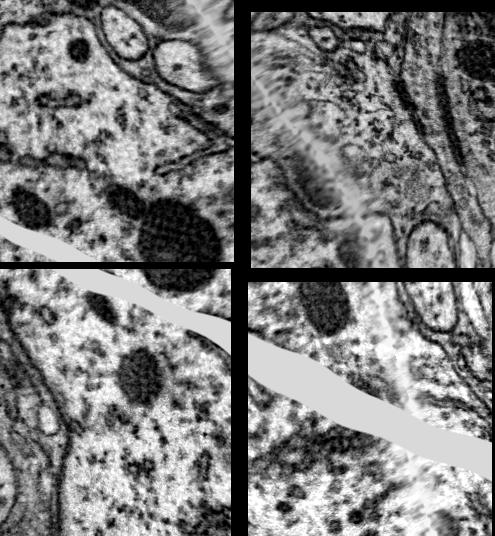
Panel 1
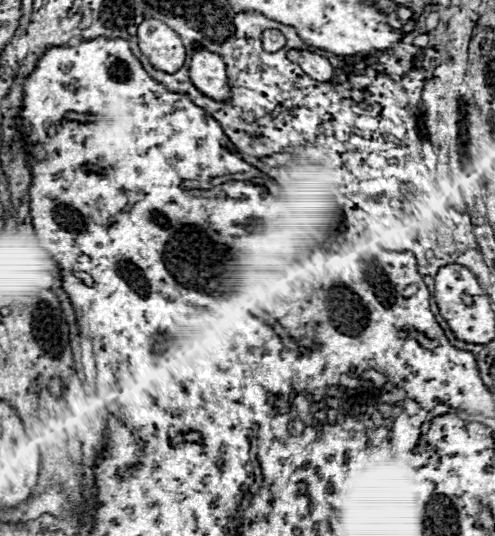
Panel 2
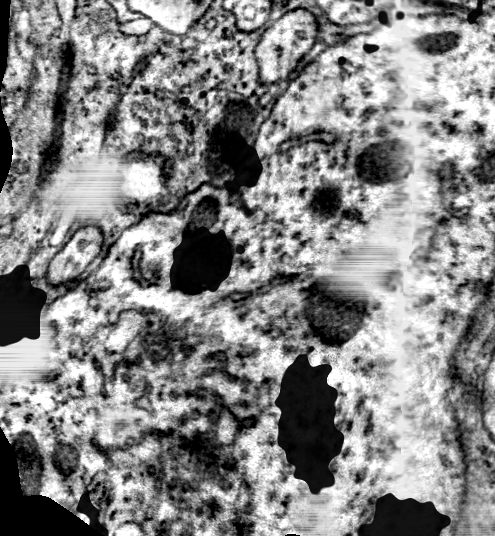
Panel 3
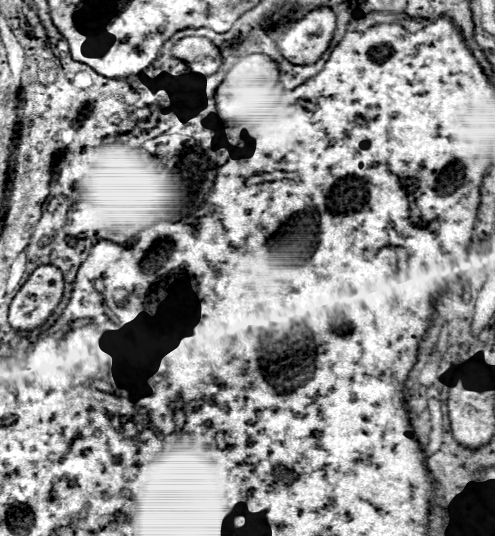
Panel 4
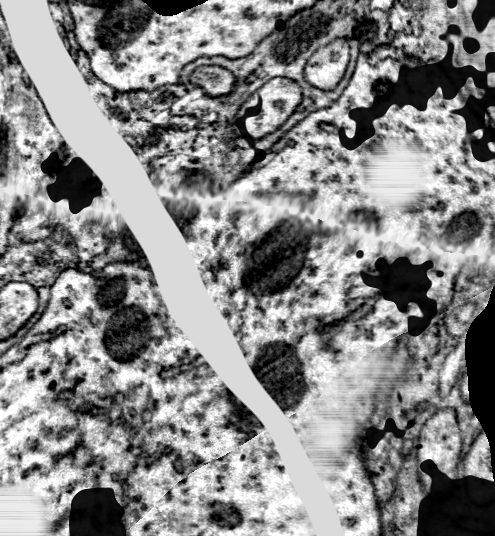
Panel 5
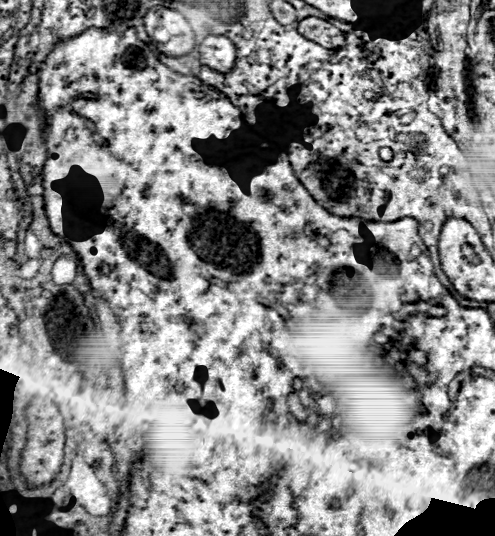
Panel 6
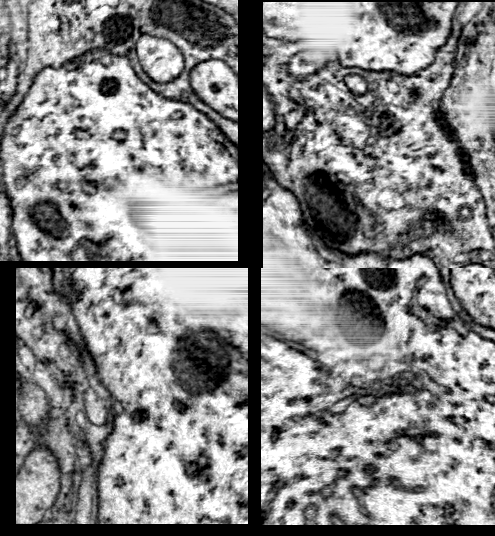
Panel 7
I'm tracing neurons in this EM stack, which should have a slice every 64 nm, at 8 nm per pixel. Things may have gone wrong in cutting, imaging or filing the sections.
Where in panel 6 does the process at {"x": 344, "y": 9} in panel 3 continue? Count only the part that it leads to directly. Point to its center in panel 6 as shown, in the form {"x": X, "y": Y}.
{"x": 171, "y": 32}

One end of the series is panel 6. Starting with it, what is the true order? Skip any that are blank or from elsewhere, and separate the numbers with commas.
6, 2, 1, 7, 5, 4, 3

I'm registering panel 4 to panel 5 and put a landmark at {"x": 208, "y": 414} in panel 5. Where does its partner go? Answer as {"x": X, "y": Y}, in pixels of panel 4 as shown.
{"x": 245, "y": 383}

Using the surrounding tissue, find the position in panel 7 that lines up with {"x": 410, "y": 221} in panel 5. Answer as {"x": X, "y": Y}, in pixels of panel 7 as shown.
{"x": 95, "y": 203}

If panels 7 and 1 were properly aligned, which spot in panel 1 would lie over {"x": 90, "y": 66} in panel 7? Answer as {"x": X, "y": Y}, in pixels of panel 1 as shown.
{"x": 54, "y": 21}

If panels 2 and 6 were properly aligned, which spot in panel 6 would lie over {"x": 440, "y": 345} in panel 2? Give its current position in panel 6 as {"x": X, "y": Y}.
{"x": 451, "y": 306}

